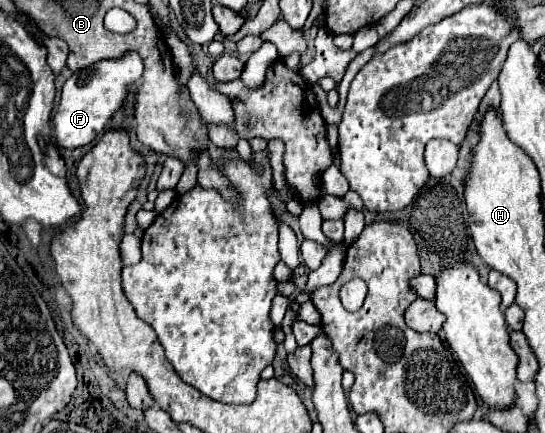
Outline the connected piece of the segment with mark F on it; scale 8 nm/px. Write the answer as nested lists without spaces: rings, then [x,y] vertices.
[[[127,51],[117,59],[103,59],[73,73],[61,91],[59,107],[53,117],[53,143],[57,147],[75,149],[89,145],[107,125],[107,121],[123,107],[131,85],[143,75],[143,59],[137,51]]]

